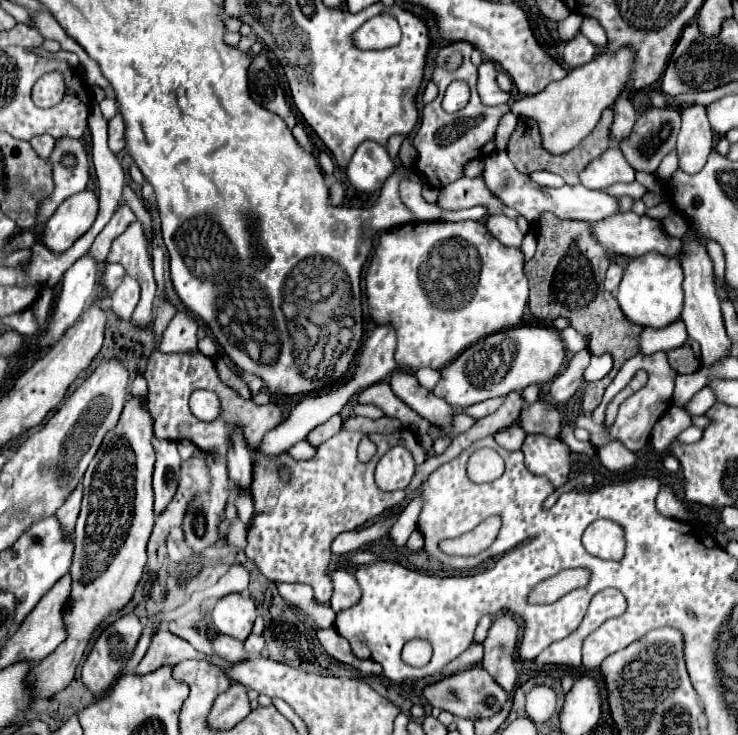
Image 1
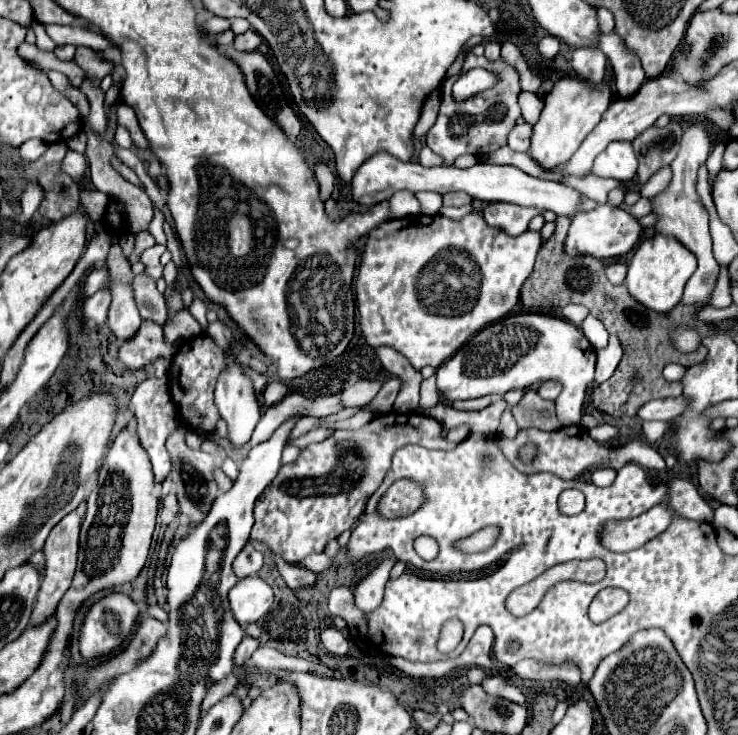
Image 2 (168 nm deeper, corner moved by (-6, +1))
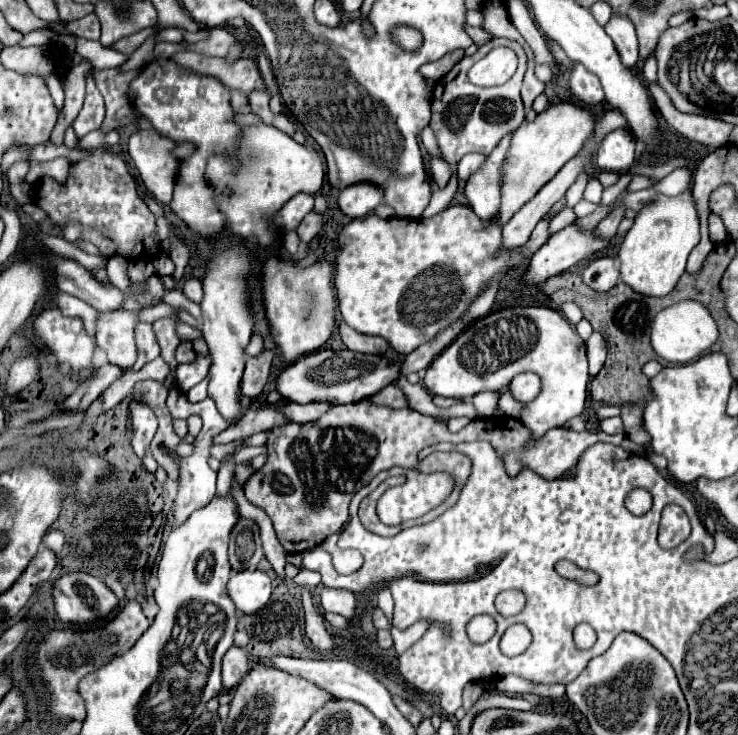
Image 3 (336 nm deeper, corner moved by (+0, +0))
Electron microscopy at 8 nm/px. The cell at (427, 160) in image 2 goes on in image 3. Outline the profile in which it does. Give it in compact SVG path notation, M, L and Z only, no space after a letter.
M431 156L429 172L431 172L433 182L441 188L441 186L445 186L445 184L449 182L449 178L451 178L451 174L453 174L453 166L451 166L451 164L447 164L447 162L445 162L445 160L441 160L441 158Z

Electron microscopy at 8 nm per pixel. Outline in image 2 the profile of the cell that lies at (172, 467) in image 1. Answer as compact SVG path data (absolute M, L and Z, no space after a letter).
M167 377L145 379L135 389L135 393L131 397L131 409L133 409L133 415L137 419L137 435L139 435L141 447L151 457L151 465L153 465L153 473L155 473L155 483L161 485L161 481L171 471L171 461L169 461L169 453L165 449L165 441L167 441L169 433L177 427L177 411L175 411L175 403L171 403L171 393L169 393Z

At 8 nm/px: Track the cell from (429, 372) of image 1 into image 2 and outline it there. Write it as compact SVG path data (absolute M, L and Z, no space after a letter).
M435 377L423 379L420 388L420 402L417 413L425 415L425 410L430 409L431 405L435 405L437 401L439 401L439 391L437 391L437 385L435 385Z

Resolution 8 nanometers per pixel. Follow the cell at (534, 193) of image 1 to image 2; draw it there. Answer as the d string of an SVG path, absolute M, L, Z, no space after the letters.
M387 153L373 155L367 163L359 167L359 171L353 175L351 191L353 201L361 205L377 205L381 201L387 201L397 191L435 191L435 193L449 193L449 191L465 191L473 199L481 201L507 201L523 207L539 207L555 211L557 215L577 215L577 205L581 201L581 193L561 185L557 181L549 179L537 179L527 173L523 173L517 167L511 165L489 165L489 163L477 163L471 169L457 169L457 167L423 167L415 161L403 163L399 159L393 159Z

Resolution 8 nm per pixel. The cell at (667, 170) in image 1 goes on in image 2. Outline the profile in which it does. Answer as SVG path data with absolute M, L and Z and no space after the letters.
M671 167L659 169L659 171L641 187L641 197L647 197L647 199L655 197L657 193L661 193L661 191L669 185L669 181L671 181Z

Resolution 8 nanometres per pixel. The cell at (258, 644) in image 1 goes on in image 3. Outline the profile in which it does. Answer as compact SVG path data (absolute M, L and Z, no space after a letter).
M231 646L223 656L223 686L225 688L237 686L247 672L249 672L247 652L239 646Z

